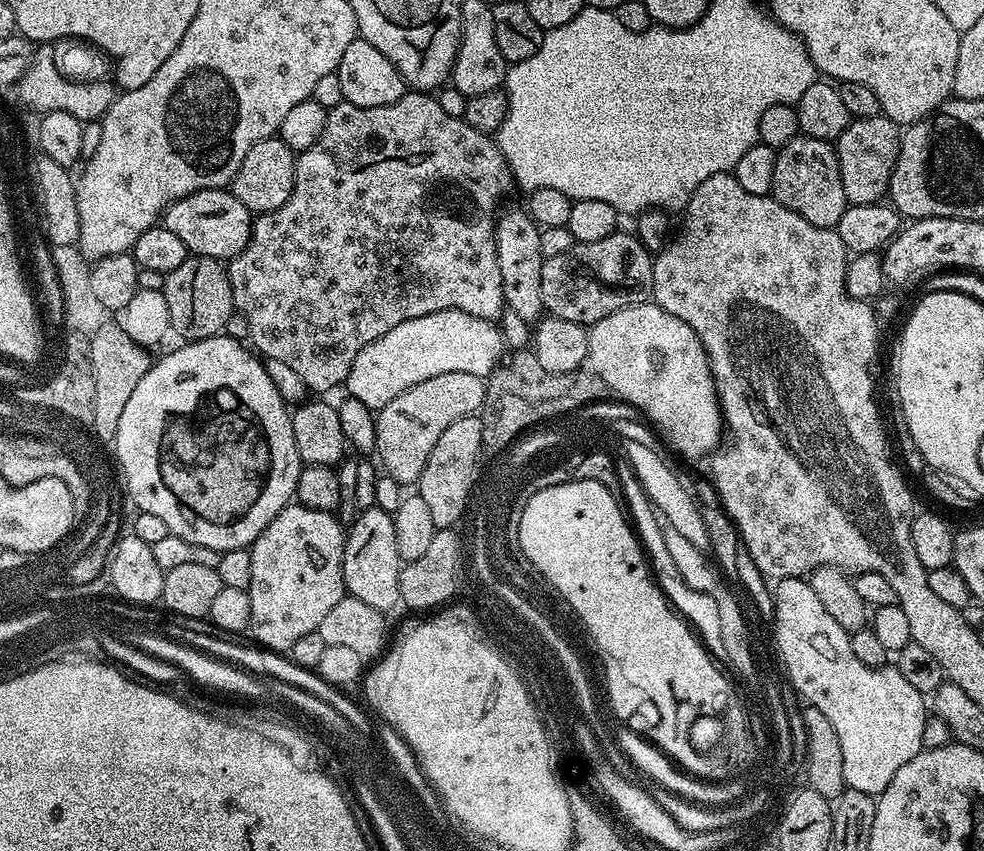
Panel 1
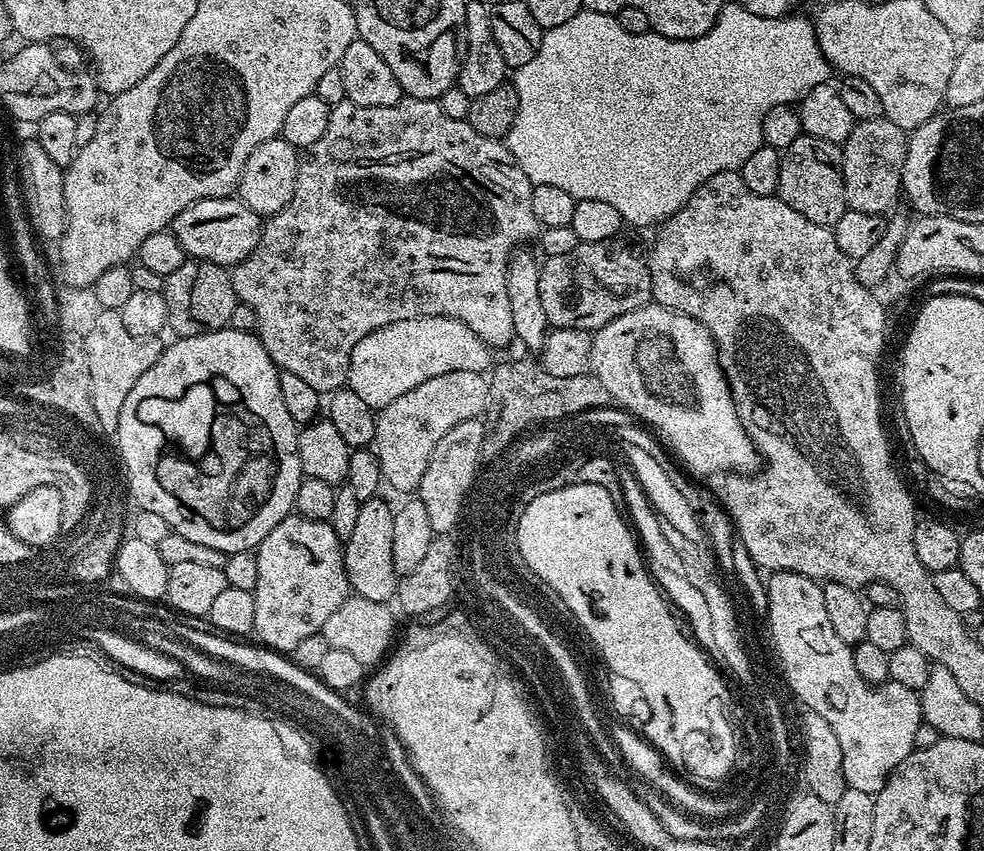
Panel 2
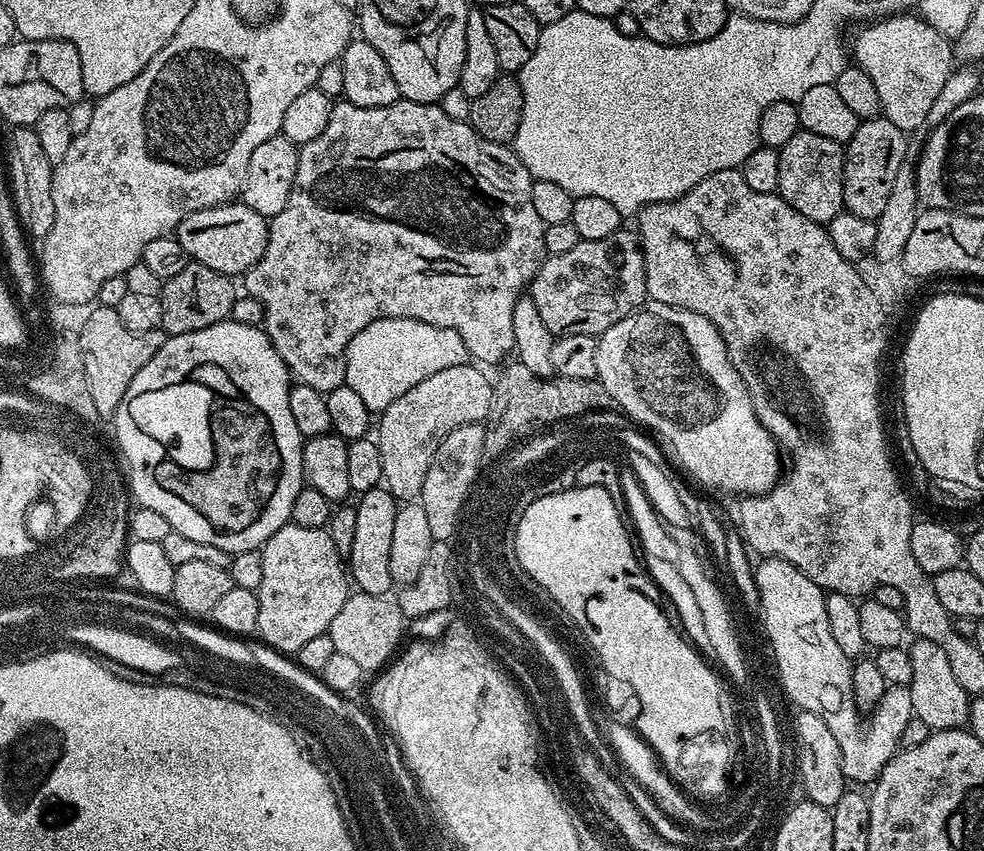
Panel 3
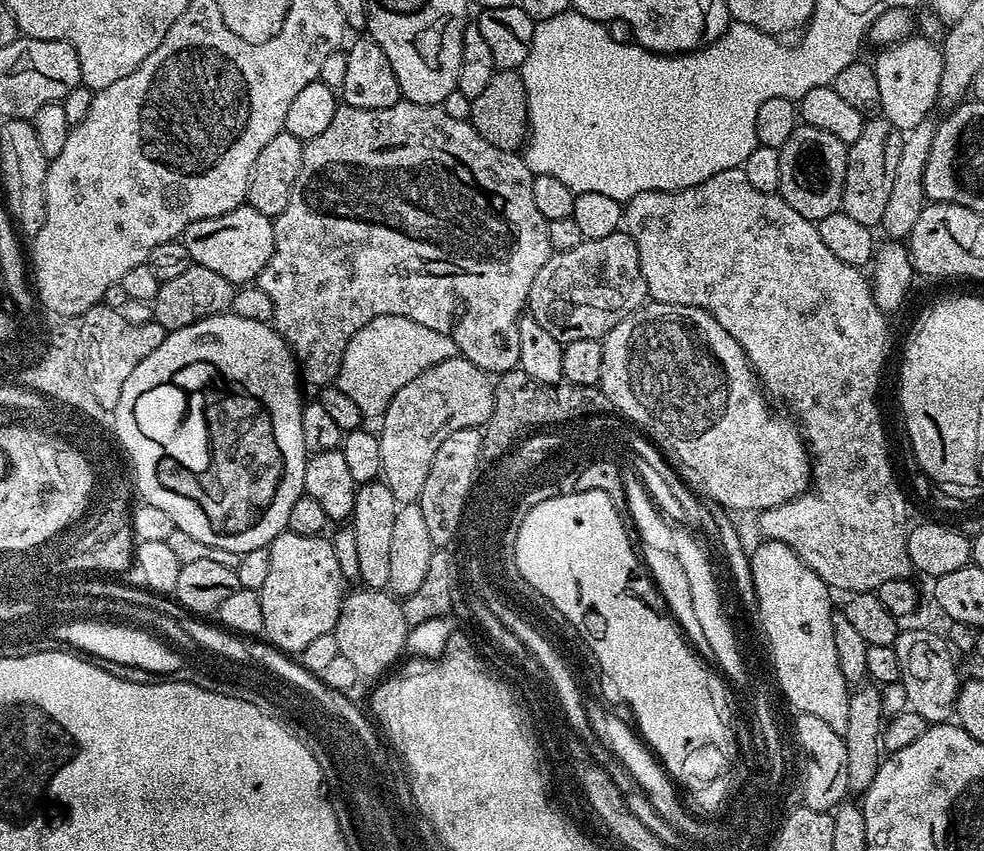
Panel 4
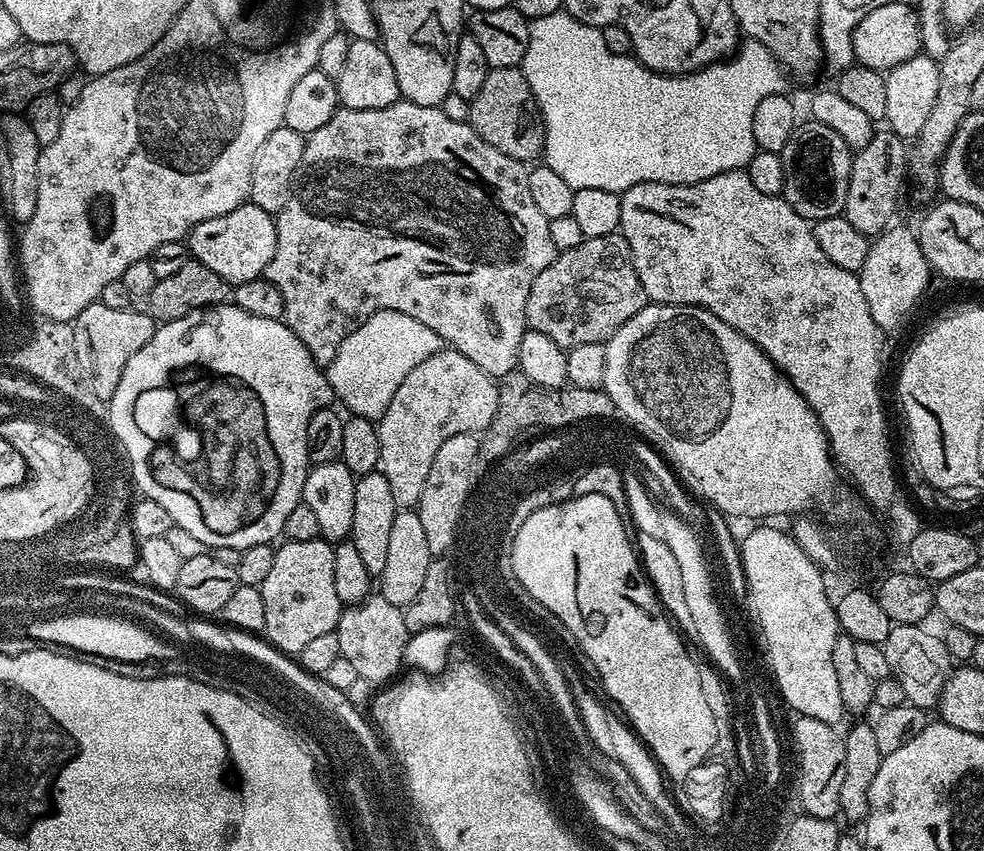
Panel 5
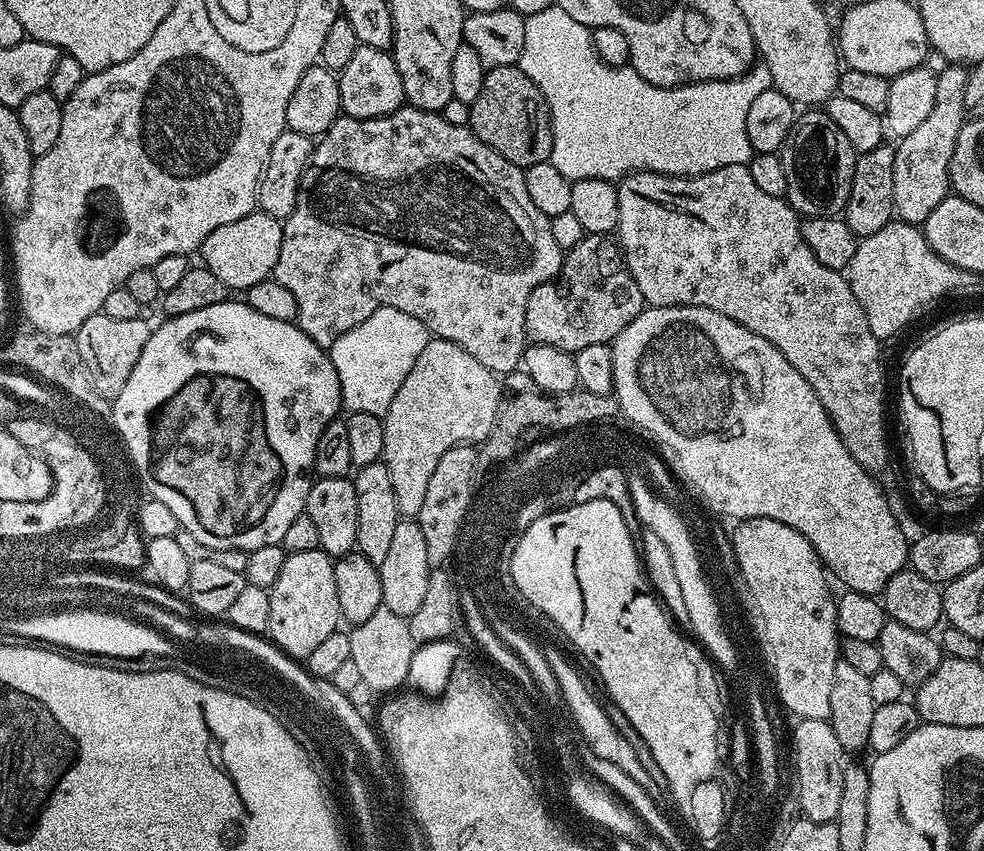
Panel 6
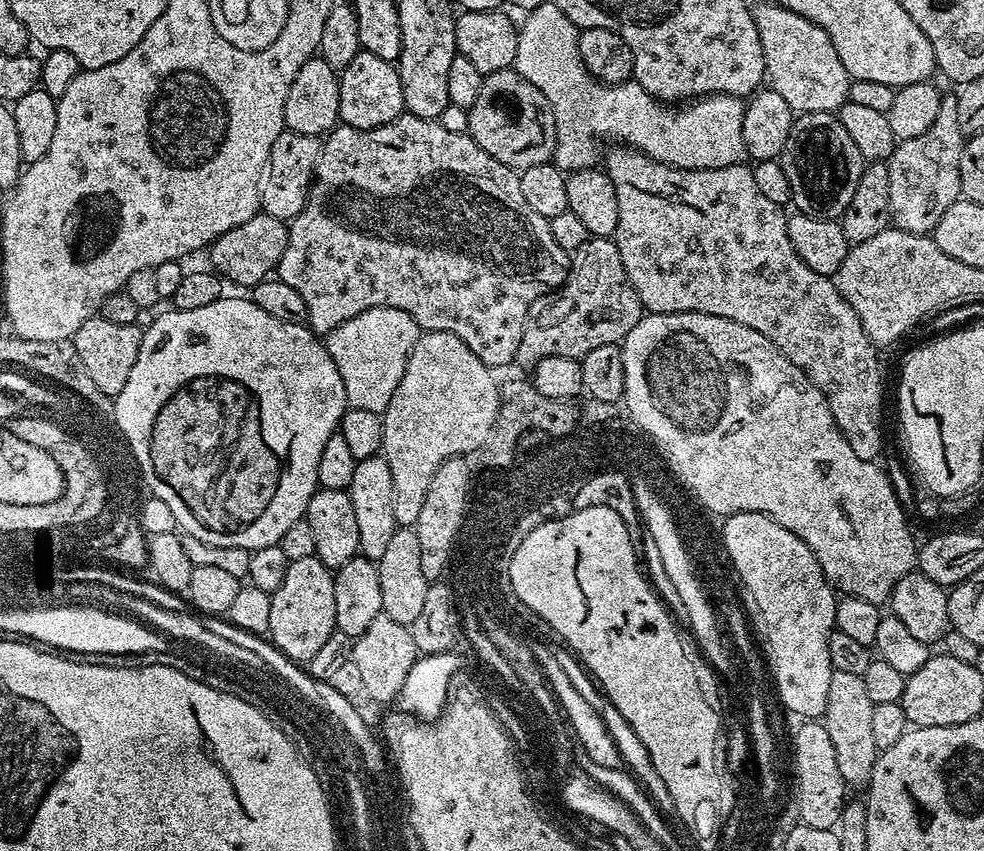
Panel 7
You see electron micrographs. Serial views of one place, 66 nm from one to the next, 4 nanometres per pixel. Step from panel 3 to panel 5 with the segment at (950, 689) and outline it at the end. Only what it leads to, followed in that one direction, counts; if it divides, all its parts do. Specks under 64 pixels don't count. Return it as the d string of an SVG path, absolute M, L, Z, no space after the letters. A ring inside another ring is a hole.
M893 624L890 634L886 634L886 642L883 650L886 654L886 662L890 662L892 676L900 683L904 691L905 701L925 710L932 710L940 703L942 686L948 680L949 672L953 671L952 656L948 648L932 632L927 632L927 627L918 624Z

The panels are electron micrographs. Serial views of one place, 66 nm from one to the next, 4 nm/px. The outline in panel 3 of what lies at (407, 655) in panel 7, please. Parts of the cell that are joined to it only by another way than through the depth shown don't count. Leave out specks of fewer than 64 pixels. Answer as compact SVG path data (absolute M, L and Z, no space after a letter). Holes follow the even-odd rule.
M356 590L349 594L346 602L342 602L342 610L338 610L326 634L330 642L334 642L338 654L346 654L358 662L364 673L376 674L397 655L400 639L406 636L406 621L395 599Z

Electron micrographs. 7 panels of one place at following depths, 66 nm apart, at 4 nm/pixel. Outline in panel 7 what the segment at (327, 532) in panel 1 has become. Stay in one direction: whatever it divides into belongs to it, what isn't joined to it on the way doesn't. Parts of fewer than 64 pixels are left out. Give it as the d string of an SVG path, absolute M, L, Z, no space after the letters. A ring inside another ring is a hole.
M316 555L298 558L289 563L282 586L271 593L268 636L288 659L307 662L314 658L314 653L324 645L326 638L336 631L333 575L333 569L324 565Z

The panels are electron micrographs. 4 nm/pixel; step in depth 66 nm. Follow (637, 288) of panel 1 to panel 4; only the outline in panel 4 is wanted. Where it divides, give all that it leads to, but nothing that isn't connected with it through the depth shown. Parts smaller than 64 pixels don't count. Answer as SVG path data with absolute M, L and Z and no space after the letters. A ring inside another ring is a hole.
M621 230L614 234L606 234L606 238L583 240L574 250L553 252L551 258L538 270L528 295L527 315L543 326L550 338L558 338L560 344L578 342L581 338L594 338L603 341L618 322L634 314L639 308L649 303L650 297L646 278L642 278L642 266L638 262L638 246L634 246L627 231Z

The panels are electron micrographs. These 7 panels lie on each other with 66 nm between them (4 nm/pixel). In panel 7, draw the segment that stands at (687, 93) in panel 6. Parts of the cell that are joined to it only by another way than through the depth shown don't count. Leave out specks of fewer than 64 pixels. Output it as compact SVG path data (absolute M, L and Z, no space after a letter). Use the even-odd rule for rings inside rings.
M546 2L542 6L538 6L532 12L527 13L523 17L524 25L519 25L518 31L518 50L516 51L516 63L514 65L518 74L522 74L522 78L526 78L530 82L534 82L534 86L538 86L538 90L542 90L542 94L546 94L546 98L550 102L550 106L554 110L554 118L556 119L556 155L554 163L561 170L575 170L577 168L591 168L597 163L596 161L596 136L605 136L606 139L612 140L608 142L619 142L621 145L636 148L639 152L645 152L650 158L654 158L663 164L669 164L675 168L721 168L722 166L730 166L731 164L739 164L745 159L744 143L742 142L742 118L744 117L745 101L739 96L702 96L691 102L681 103L679 106L669 106L667 103L656 100L646 90L642 90L642 86L636 83L635 79L629 78L623 84L603 84L602 81L596 80L586 70L586 66L580 57L578 50L578 38L580 32L574 22L570 22L570 18L566 18L566 14L562 14L562 10L558 10L555 2Z

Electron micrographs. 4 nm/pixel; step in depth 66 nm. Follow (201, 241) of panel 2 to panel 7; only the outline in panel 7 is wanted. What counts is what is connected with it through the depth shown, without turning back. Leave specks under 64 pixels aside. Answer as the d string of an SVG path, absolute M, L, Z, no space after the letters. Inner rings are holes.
M261 210L254 218L242 222L242 226L226 230L226 234L222 234L210 245L211 267L225 281L233 280L234 283L241 284L244 290L251 289L253 284L269 279L277 271L287 241L288 224Z

